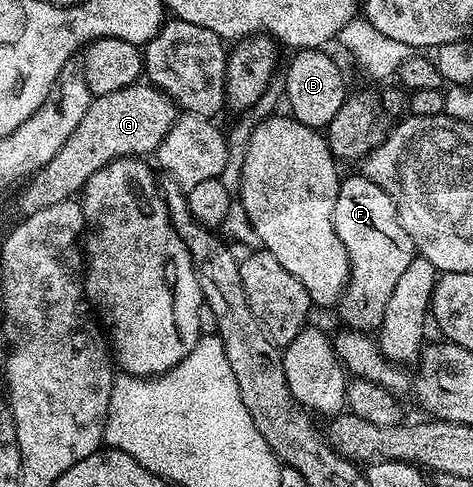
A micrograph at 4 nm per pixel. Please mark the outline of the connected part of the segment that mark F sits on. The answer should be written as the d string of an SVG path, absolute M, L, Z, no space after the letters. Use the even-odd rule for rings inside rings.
M362 174L348 180L346 177L340 183L331 221L337 230L337 238L341 238L347 247L351 263L351 275L347 278L337 311L348 329L362 334L374 333L385 318L385 305L401 279L401 273L417 254L415 247L409 234L405 234L405 226L401 226L397 218L391 195Z

